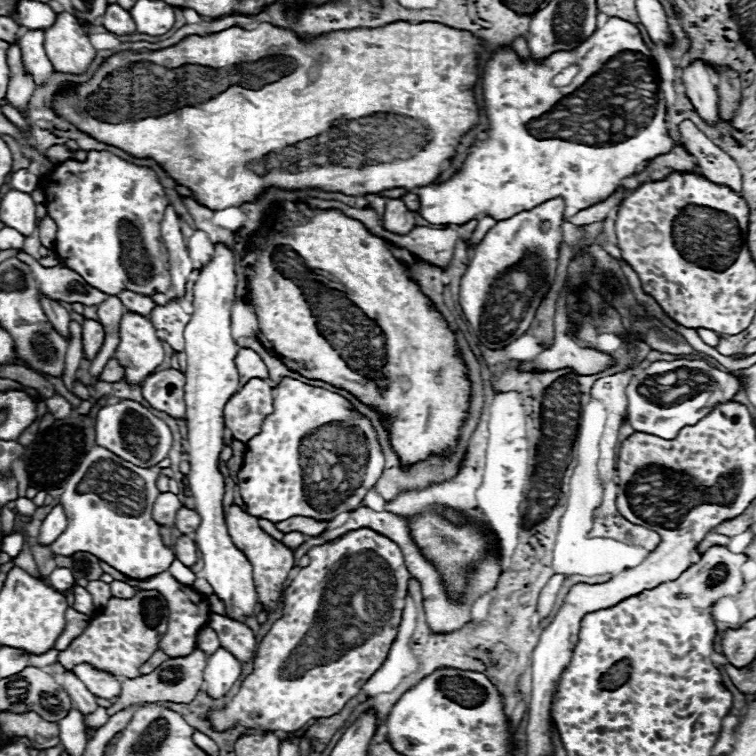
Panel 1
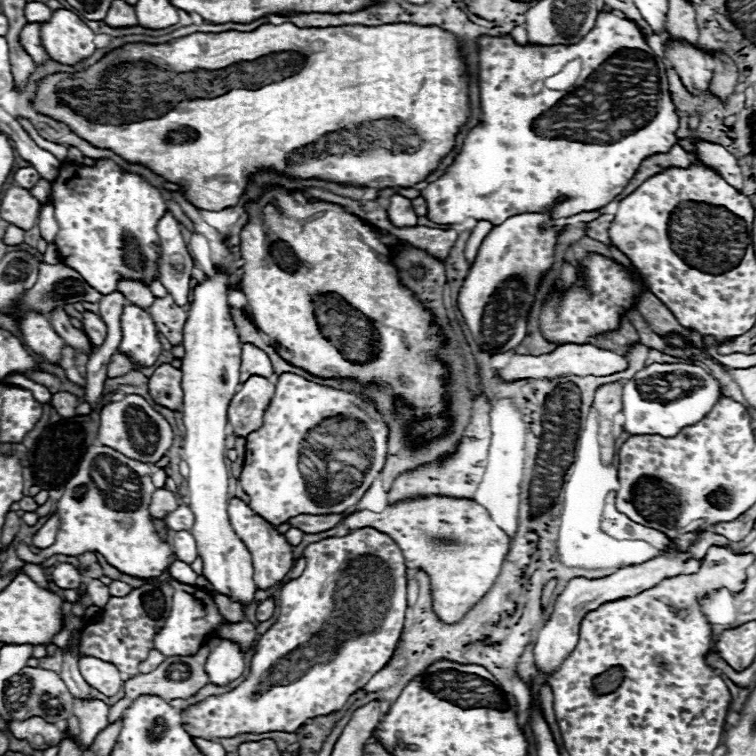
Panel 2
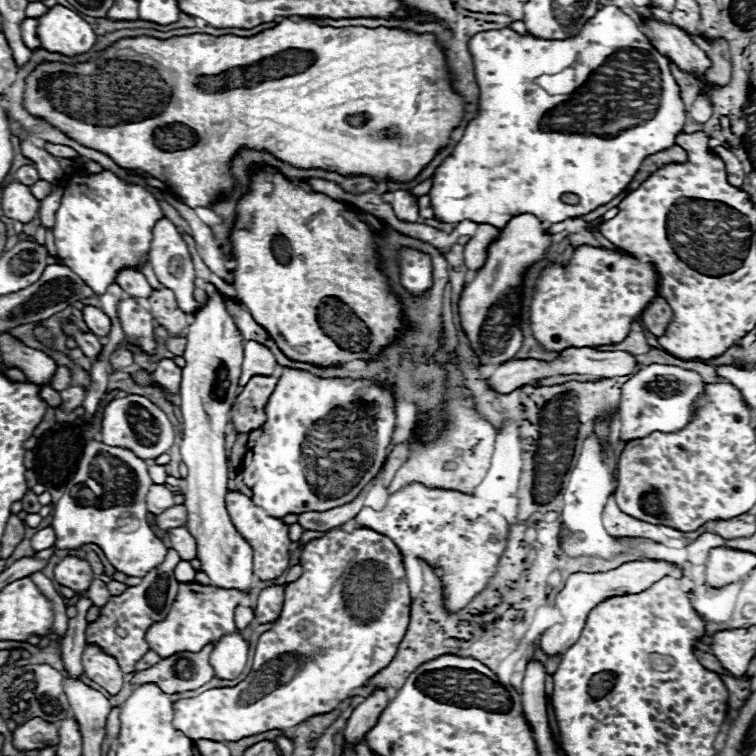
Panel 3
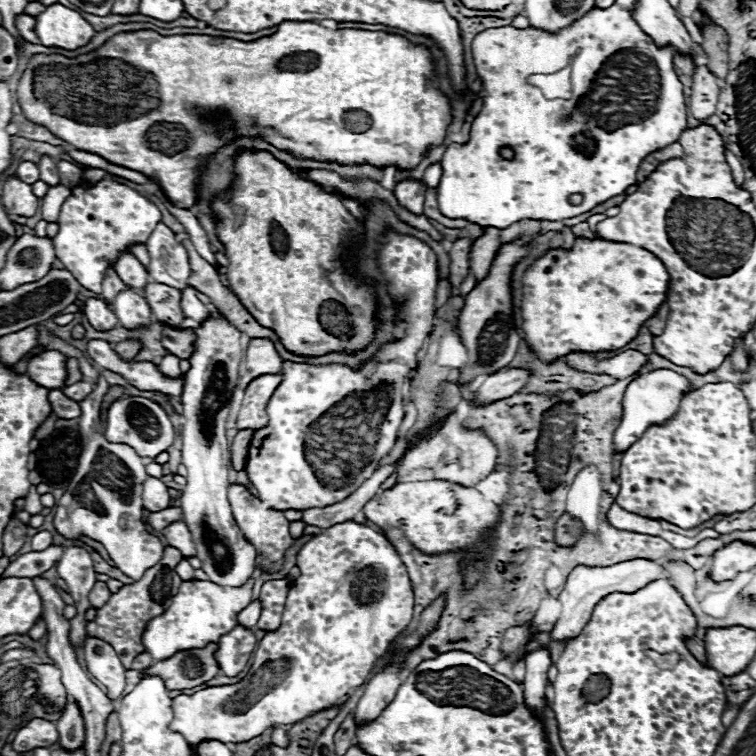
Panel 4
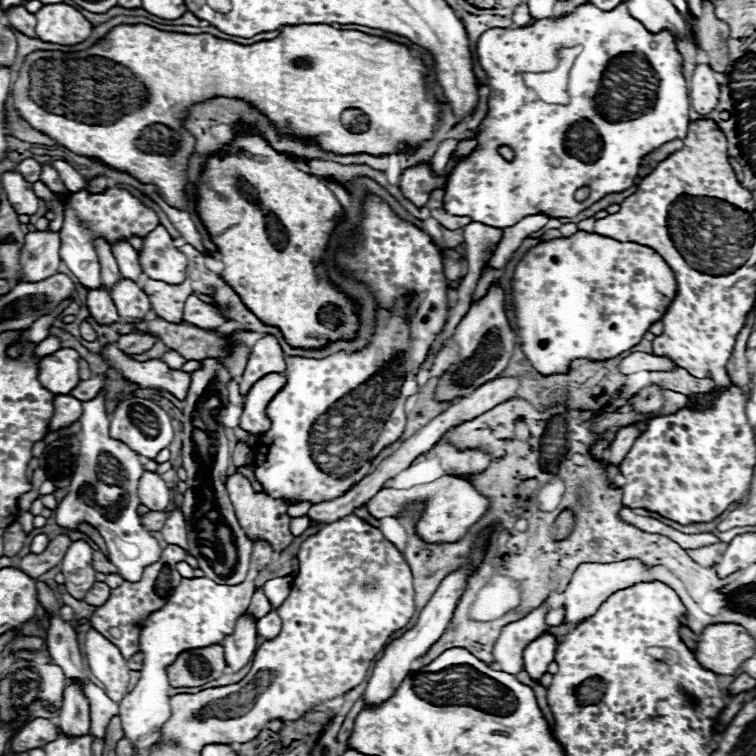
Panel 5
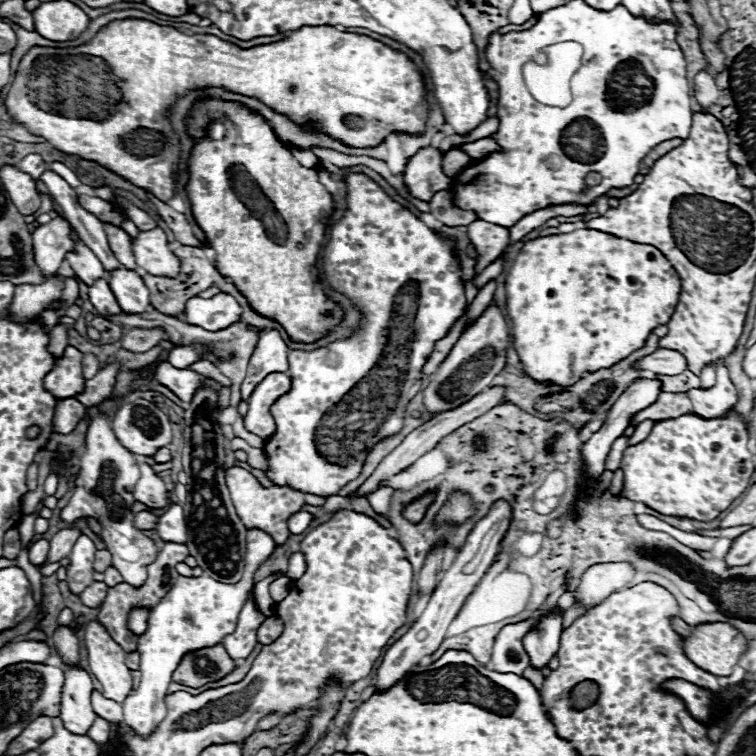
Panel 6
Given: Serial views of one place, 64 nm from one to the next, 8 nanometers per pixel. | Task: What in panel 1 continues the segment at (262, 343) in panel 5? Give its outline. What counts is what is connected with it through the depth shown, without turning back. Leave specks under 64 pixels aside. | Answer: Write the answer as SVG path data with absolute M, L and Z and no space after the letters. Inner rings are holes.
M242 348L238 352L238 356L234 358L234 364L238 368L238 376L240 376L240 386L246 384L246 380L250 380L250 376L262 376L262 380L268 378L268 370L266 364L262 362L262 358L248 348Z

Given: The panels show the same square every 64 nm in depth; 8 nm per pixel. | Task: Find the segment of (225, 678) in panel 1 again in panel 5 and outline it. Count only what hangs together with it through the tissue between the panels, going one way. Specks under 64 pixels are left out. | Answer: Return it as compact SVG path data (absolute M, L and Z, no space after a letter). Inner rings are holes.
M240 616L234 632L222 640L224 660L230 672L238 672L246 666L258 646L256 640L256 620L250 616Z

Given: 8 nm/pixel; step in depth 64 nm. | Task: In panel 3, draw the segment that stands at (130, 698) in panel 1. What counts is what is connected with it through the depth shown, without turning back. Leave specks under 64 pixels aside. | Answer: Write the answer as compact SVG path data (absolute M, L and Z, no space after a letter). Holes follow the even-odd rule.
M206 644L200 652L182 652L170 658L160 660L156 666L148 670L140 670L134 674L130 684L136 688L138 684L158 684L166 694L180 694L188 690L196 690L206 684L214 670L208 662L212 652L212 644ZM114 706L108 720L106 720L106 740L108 742L114 742L116 736L118 736L118 730L120 730L120 710L122 706Z

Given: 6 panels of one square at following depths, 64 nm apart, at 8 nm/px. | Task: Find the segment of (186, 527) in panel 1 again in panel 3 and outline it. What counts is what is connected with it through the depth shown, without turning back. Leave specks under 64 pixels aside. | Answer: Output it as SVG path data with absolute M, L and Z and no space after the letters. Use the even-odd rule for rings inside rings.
M180 504L180 506L172 506L168 510L164 510L162 514L156 516L156 522L162 530L170 530L170 528L178 528L178 526L186 526L186 508Z

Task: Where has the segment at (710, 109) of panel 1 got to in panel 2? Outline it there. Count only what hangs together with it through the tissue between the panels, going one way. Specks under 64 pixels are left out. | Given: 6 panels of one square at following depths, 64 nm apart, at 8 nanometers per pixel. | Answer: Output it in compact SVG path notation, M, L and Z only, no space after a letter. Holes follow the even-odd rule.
M672 44L666 46L666 58L674 64L682 84L690 94L710 92L712 72L708 70L708 62L700 50L690 44Z

